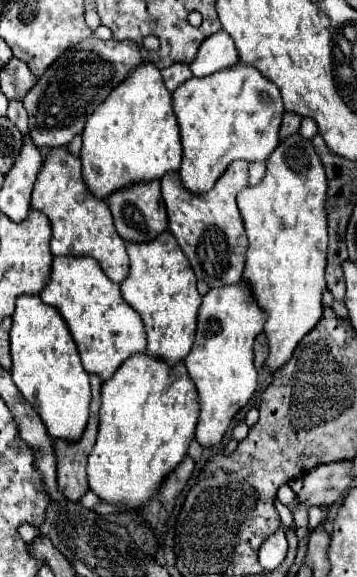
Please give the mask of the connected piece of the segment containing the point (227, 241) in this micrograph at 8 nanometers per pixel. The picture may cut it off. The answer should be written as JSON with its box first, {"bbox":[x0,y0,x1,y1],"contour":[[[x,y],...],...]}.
{"bbox":[161,161,247,287],"contour":[[[233,161],[225,173],[215,181],[213,189],[201,195],[193,195],[183,187],[177,171],[161,177],[161,191],[169,215],[169,231],[175,235],[183,253],[191,261],[197,279],[203,279],[209,287],[223,287],[237,283],[245,269],[247,235],[241,213],[237,209],[237,193],[247,185],[247,161]]]}

